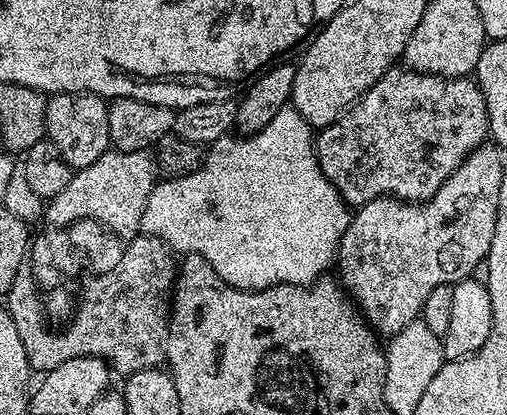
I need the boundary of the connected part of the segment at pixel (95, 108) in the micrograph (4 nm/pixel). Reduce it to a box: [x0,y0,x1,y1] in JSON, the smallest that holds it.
[45,94,111,171]

